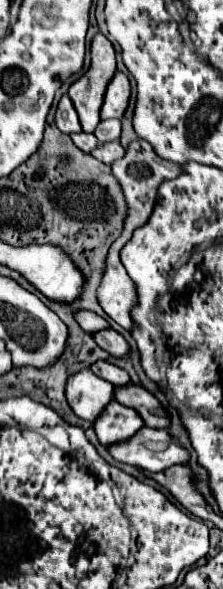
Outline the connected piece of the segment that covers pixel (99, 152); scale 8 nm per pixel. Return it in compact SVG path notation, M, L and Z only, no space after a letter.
M112 141L112 143L98 145L98 147L92 151L92 155L94 155L98 161L110 165L110 163L114 163L114 161L118 161L118 159L124 157L124 149L122 149L122 145L120 145L118 141Z

